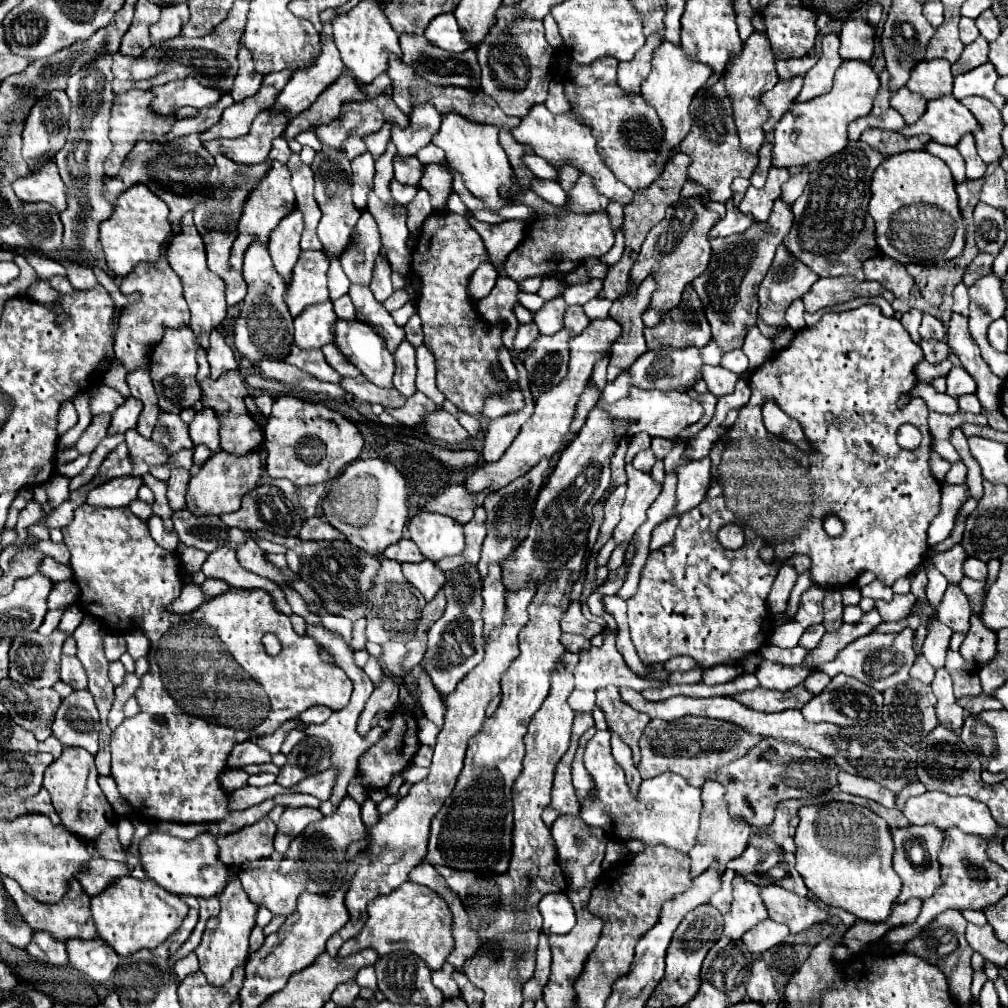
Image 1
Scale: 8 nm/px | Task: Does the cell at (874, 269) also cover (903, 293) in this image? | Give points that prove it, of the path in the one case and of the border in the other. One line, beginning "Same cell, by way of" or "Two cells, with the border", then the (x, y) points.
Same cell, by way of (892, 277)

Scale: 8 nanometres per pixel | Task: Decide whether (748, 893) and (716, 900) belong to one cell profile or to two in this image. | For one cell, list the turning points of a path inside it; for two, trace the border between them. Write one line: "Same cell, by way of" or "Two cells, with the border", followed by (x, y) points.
Two cells, with the border (723, 915), (728, 915), (729, 911), (731, 910), (731, 905), (733, 902), (732, 882), (733, 877), (735, 877), (736, 875)

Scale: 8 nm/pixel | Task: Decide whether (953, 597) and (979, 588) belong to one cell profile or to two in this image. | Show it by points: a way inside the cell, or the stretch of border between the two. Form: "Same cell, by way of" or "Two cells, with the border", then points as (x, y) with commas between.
Two cells, with the border (960, 583), (960, 586), (962, 587), (964, 594), (966, 594), (966, 596), (969, 599), (973, 615)

